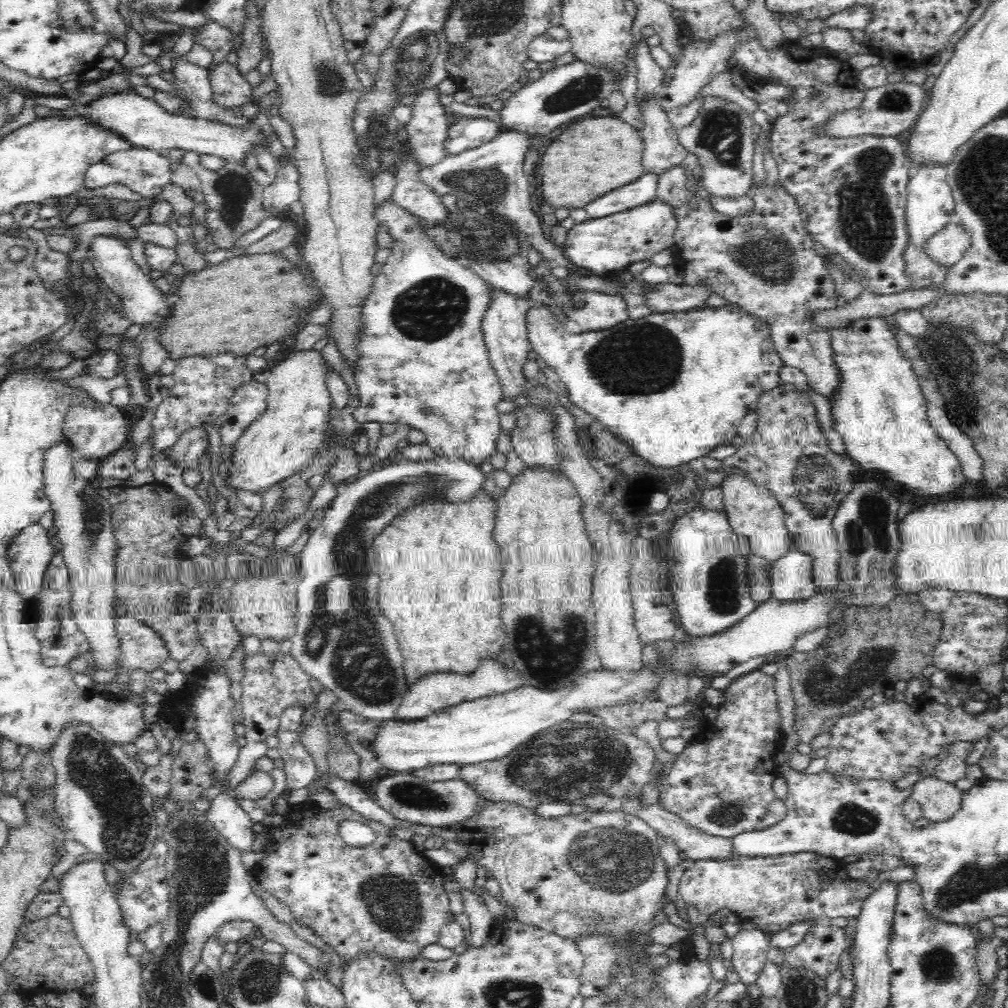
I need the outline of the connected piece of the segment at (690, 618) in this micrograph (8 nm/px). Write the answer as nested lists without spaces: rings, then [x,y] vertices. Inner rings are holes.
[[[700,506],[685,514],[684,518],[678,518],[669,534],[670,550],[675,563],[668,577],[673,602],[679,614],[677,621],[692,638],[718,638],[718,634],[734,630],[755,609],[746,585],[743,538],[732,530],[725,512],[706,510]]]

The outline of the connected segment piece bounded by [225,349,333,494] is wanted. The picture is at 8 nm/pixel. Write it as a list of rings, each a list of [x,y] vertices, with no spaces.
[[[314,349],[290,352],[270,371],[266,383],[269,390],[266,410],[240,434],[234,450],[231,451],[231,458],[228,458],[228,465],[225,467],[228,471],[228,480],[225,482],[230,490],[238,488],[262,494],[270,486],[278,484],[314,462],[324,435],[327,434],[333,402],[324,381],[324,361],[320,352]]]

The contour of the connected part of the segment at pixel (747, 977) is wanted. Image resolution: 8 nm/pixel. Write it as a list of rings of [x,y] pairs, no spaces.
[[[743,926],[732,937],[731,944],[733,955],[728,964],[739,974],[741,982],[755,984],[767,960],[766,954],[770,948],[768,937],[758,928]]]

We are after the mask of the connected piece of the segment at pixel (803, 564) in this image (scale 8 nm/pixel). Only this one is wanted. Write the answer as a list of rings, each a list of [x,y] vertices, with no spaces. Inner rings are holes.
[[[790,550],[771,563],[771,596],[782,604],[803,603],[814,596],[812,557]]]

